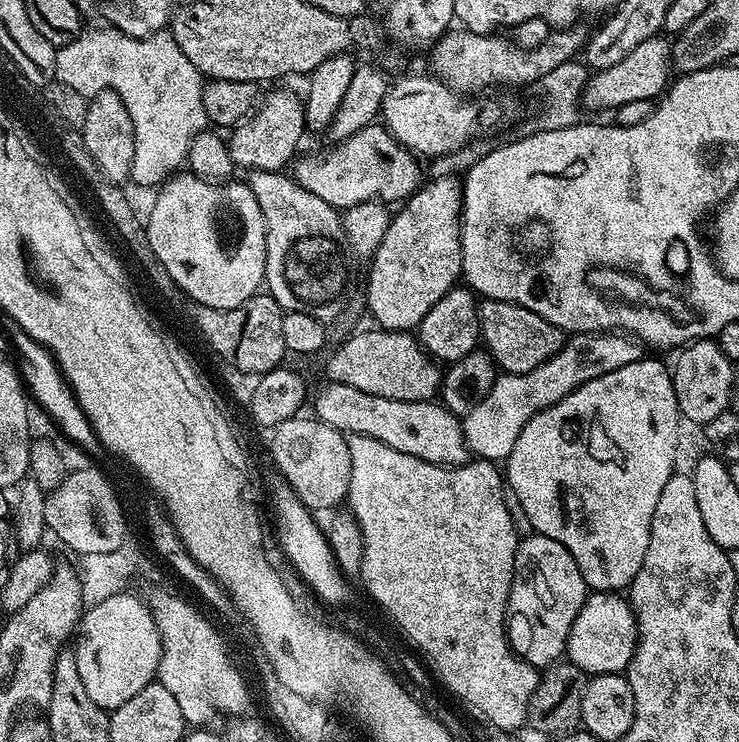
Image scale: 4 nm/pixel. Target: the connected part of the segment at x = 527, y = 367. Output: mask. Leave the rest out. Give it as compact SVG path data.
M481 299L480 309L480 338L483 347L492 357L497 369L505 373L526 374L534 370L534 366L542 366L564 345L566 333L563 328L546 322L534 310L526 306L511 304L505 300Z

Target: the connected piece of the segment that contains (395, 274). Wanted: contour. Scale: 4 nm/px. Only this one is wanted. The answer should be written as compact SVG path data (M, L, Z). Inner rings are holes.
M440 176L437 180L421 183L420 187L399 205L389 219L386 234L378 250L370 257L368 268L368 308L379 327L386 332L407 332L419 329L422 318L430 314L430 306L457 287L464 270L460 218L464 206L464 193L459 179Z

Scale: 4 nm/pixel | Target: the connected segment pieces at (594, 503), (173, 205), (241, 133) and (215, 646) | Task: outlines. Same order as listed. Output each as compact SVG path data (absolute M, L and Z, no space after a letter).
M642 358L638 362L630 362L630 366L622 366L618 370L610 370L610 374L602 374L602 378L594 378L578 390L566 394L554 406L534 414L526 426L522 426L522 434L514 442L506 461L506 484L518 496L522 508L532 523L533 533L554 538L554 542L562 542L566 550L570 550L570 558L578 562L578 570L582 570L582 578L593 592L620 592L634 582L638 570L642 570L642 558L646 558L646 546L650 546L650 522L654 518L654 506L658 506L658 498L662 495L666 482L674 475L676 464L676 443L680 440L680 424L682 417L680 407L674 394L672 373L669 365L660 360Z
M195 174L178 175L164 180L156 192L161 191L148 212L148 218L146 216L146 243L169 272L179 291L184 296L193 296L197 305L205 304L211 308L242 306L242 302L257 295L264 284L266 226L258 198L254 198L244 182L213 182Z
M272 92L259 101L251 117L233 127L226 143L236 166L257 172L278 172L297 155L296 147L306 136L303 103L292 92Z
M156 592L150 599L160 635L158 682L178 701L188 726L208 726L219 716L232 716L244 708L248 688L244 676L232 665L213 621L195 603L187 604L172 592Z

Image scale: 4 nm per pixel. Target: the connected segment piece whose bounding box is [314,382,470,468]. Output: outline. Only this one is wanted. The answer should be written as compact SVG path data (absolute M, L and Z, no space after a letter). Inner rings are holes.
M327 383L316 396L315 419L329 424L345 434L362 434L370 438L378 438L378 442L386 442L394 450L402 450L402 454L410 454L414 458L422 458L431 464L443 464L445 468L455 468L458 464L466 464L470 453L464 437L464 425L461 417L450 413L440 402L419 400L418 402L402 402L394 398L378 398L378 394L366 394L366 390L354 390L349 384Z

